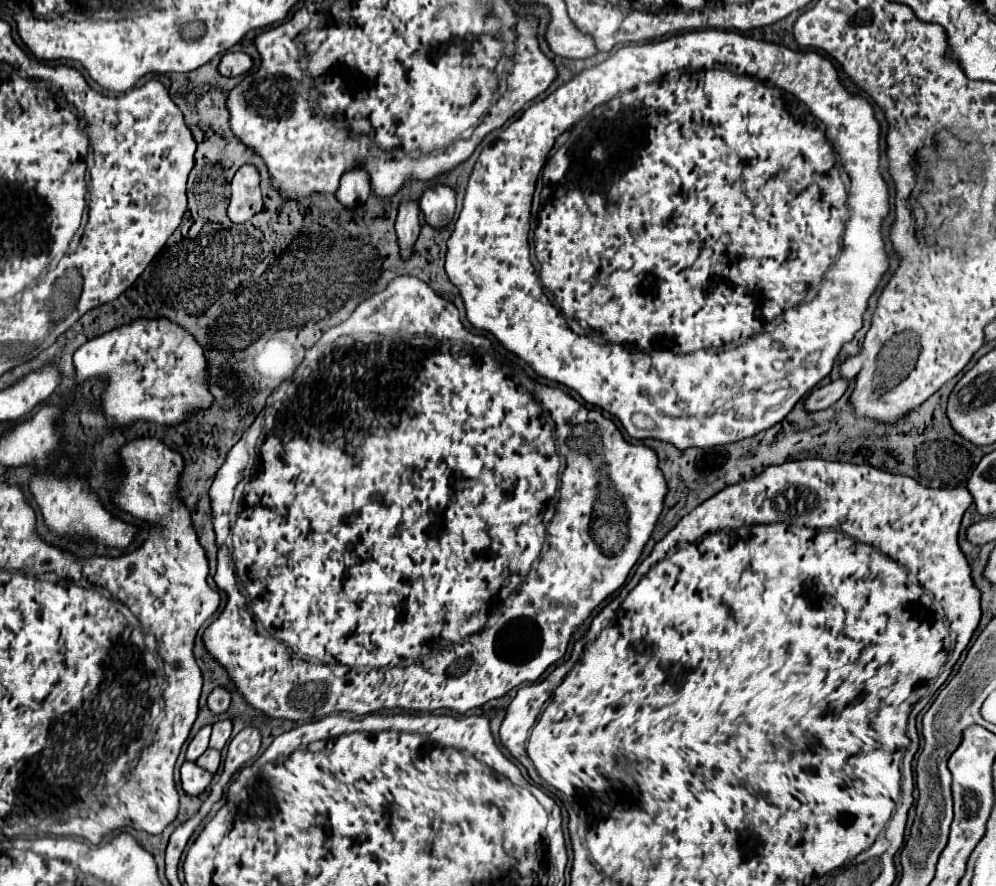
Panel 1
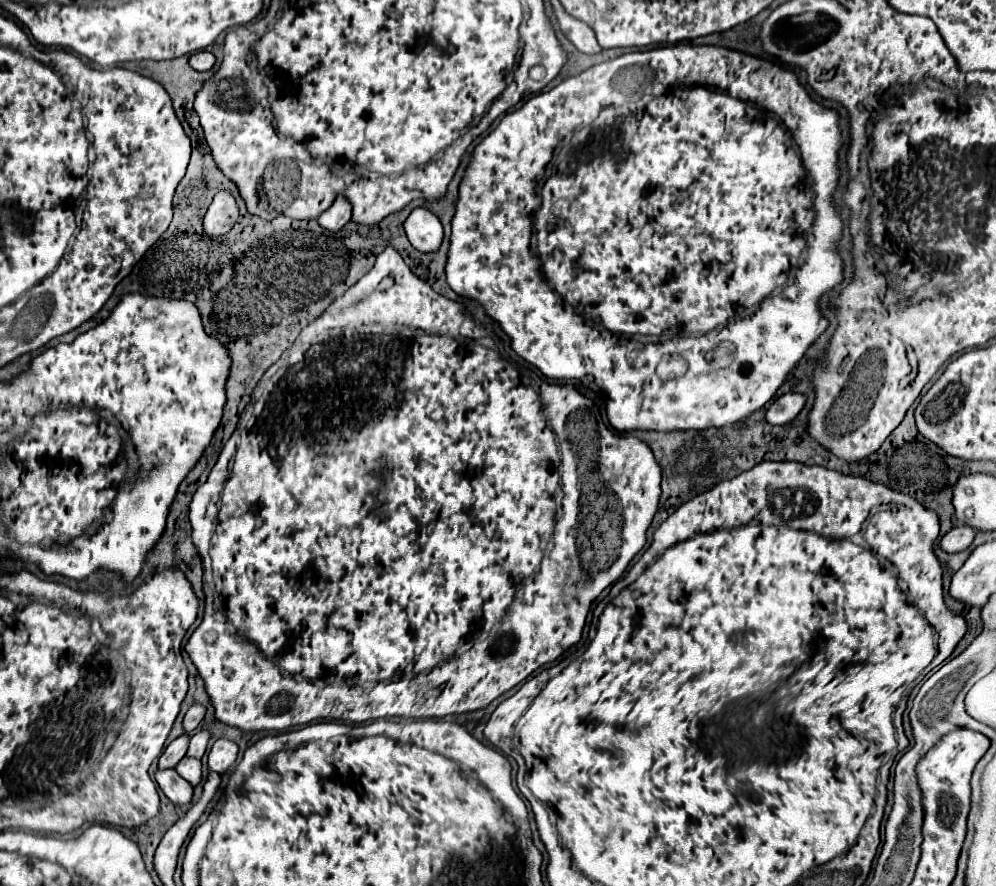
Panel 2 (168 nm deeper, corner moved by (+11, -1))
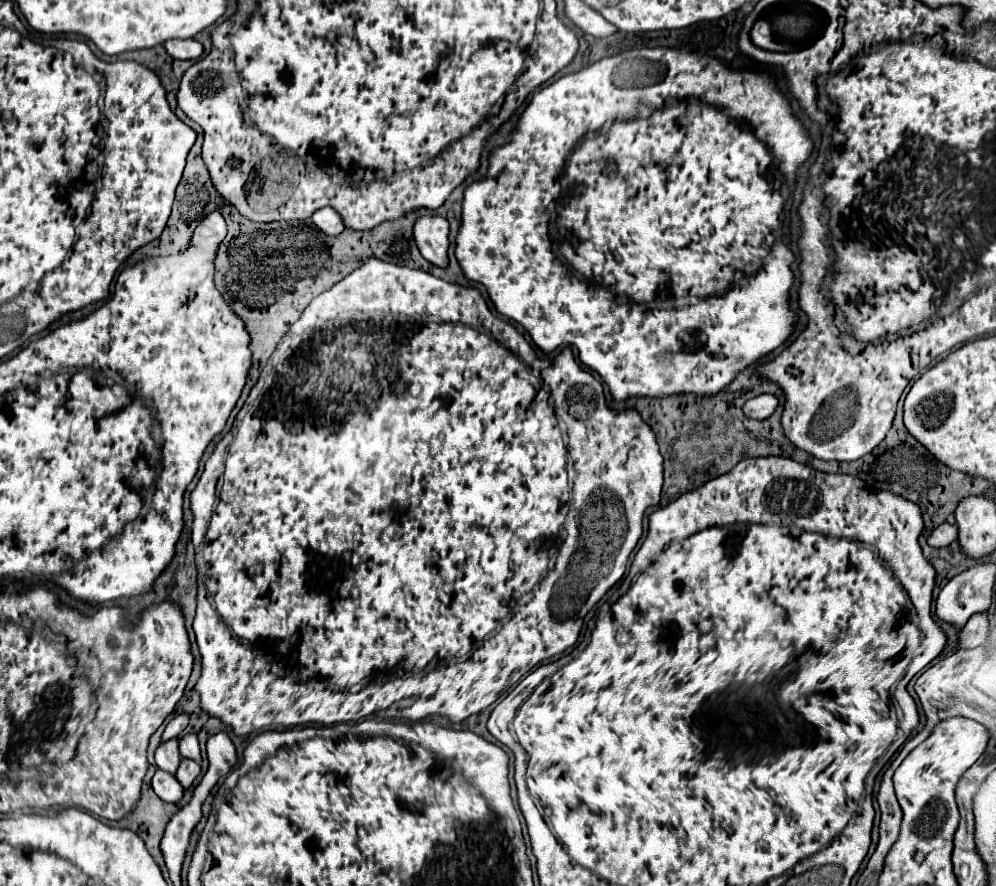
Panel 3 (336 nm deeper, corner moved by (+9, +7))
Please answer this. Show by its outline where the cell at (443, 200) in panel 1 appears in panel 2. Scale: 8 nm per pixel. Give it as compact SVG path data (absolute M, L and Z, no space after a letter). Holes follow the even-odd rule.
M416 208L404 222L410 244L424 254L436 252L444 238L444 228L440 220L426 208Z

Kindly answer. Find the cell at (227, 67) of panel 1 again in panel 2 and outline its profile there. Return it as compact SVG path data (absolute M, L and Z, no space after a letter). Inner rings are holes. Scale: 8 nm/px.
M196 52L188 58L188 64L194 68L194 70L210 70L214 66L214 56L210 52Z

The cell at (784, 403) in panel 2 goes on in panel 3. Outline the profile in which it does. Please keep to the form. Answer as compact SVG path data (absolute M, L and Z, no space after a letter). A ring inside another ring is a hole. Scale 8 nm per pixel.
M774 394L756 396L756 398L752 398L752 400L748 400L748 402L744 404L746 416L756 418L756 420L766 420L768 416L774 414L776 408L778 408L778 398L776 398Z

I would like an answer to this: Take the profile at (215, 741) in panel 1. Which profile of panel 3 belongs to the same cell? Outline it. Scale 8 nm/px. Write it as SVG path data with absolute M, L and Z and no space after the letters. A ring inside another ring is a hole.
M186 734L180 738L180 754L184 758L192 758L192 760L200 762L200 748L198 748L196 734Z

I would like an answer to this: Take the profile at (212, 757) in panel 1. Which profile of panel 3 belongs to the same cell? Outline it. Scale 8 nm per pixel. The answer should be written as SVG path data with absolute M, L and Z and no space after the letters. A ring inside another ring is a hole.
M182 758L180 766L178 766L178 770L176 770L178 782L180 782L184 788L188 788L198 774L200 774L200 764L194 762L194 760L190 760L190 758Z

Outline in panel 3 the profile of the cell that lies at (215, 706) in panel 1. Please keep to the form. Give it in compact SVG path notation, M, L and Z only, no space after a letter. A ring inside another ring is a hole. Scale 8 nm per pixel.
M182 712L182 714L176 714L170 722L168 722L168 726L166 726L166 730L164 730L164 734L162 734L162 740L170 740L170 738L176 738L186 726L188 726L188 722L190 722L190 718L188 718L188 714L186 712Z

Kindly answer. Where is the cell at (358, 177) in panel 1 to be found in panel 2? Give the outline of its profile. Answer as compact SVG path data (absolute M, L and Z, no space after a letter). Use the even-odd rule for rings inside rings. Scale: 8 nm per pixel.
M338 196L334 204L328 208L328 212L322 212L318 218L318 224L322 228L328 228L330 232L340 232L344 224L348 224L352 218L352 206L344 196Z

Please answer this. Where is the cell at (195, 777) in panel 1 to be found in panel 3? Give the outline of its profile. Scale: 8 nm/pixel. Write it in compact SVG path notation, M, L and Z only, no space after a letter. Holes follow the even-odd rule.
M156 770L154 778L152 778L152 790L164 802L178 802L184 796L184 788L176 780L176 776L170 774L170 772L164 772L164 770Z

